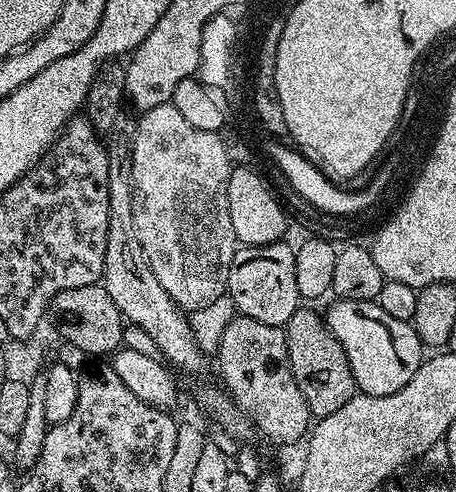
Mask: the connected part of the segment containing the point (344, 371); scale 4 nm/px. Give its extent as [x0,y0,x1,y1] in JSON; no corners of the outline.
[285,308,356,419]

